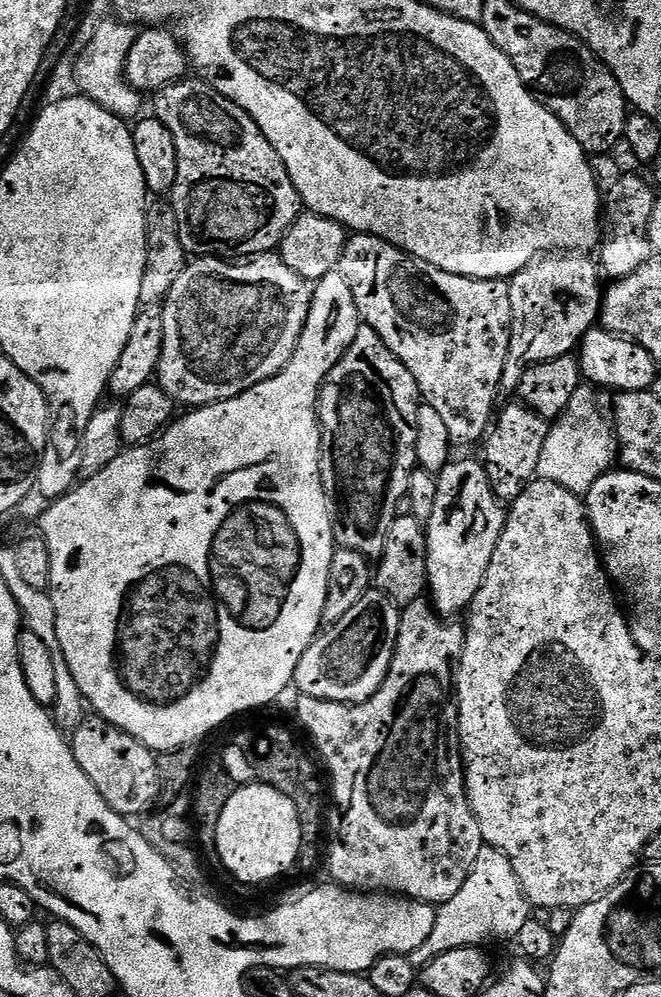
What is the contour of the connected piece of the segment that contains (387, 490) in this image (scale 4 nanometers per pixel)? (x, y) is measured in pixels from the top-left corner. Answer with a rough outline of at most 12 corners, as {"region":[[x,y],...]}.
{"region":[[361,326],[320,387],[337,545],[384,553],[420,391]]}

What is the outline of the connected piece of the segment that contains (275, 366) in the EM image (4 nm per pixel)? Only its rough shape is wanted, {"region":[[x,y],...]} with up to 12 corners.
{"region":[[275,252],[193,259],[158,383],[234,398],[290,362],[313,285]]}

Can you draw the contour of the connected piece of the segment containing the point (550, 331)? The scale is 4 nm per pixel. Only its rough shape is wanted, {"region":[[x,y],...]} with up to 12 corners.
{"region":[[548,254],[509,280],[501,393],[597,323],[601,269]]}

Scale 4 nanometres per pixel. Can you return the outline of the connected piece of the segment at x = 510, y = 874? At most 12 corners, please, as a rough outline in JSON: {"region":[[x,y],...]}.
{"region":[[506,854],[481,855],[420,952],[514,938],[533,912]]}

